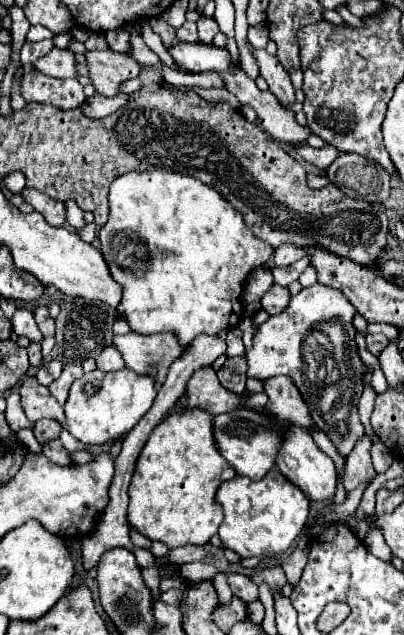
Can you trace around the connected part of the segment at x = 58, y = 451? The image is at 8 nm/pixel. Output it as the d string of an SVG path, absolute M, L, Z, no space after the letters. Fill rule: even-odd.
M58 439L46 441L46 443L42 445L42 453L44 453L50 461L54 461L54 463L58 463L58 465L70 465L68 451L62 447L62 443L60 443Z

